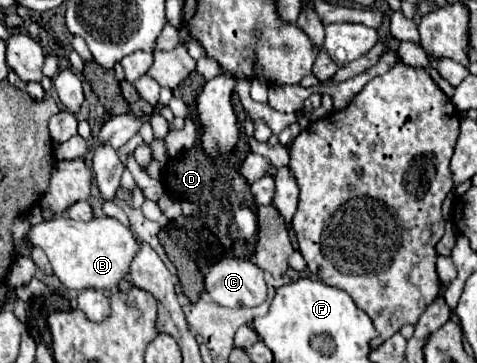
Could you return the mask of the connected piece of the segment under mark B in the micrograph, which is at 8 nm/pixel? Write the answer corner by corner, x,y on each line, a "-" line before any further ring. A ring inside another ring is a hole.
69,216
49,218
31,226
25,234
25,240
31,248
41,248
61,284
75,290
119,286
119,282
125,280
137,248
137,238
133,232
115,218
93,218
89,222
77,222

